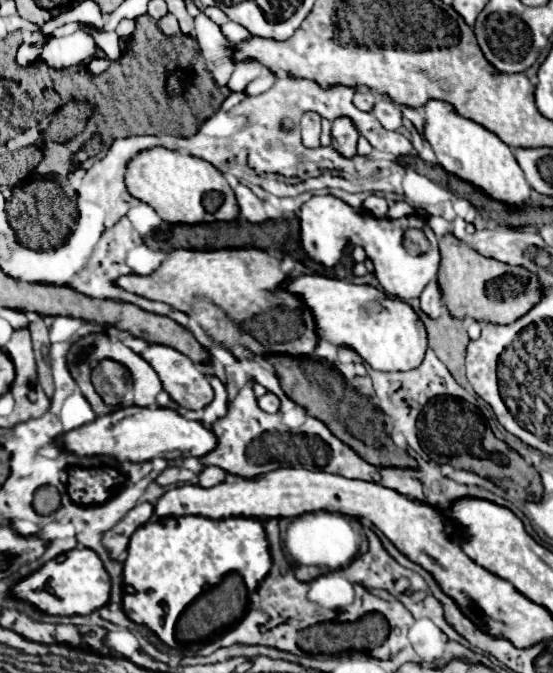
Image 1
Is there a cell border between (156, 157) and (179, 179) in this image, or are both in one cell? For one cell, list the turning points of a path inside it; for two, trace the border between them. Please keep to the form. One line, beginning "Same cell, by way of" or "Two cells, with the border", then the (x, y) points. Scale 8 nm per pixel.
Same cell, by way of (167, 169)

